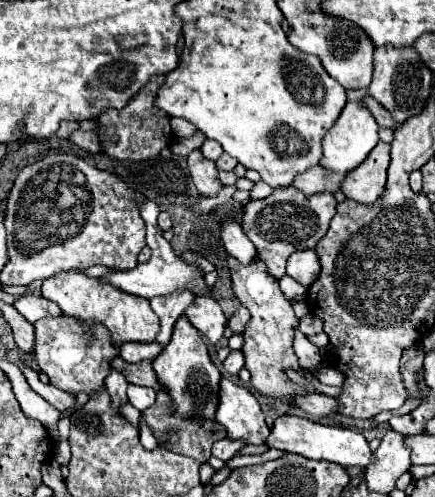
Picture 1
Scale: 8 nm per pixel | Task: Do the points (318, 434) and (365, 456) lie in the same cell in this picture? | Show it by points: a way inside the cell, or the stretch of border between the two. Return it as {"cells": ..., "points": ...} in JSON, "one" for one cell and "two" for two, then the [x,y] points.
{"cells":"one","points":[[353,457]]}

